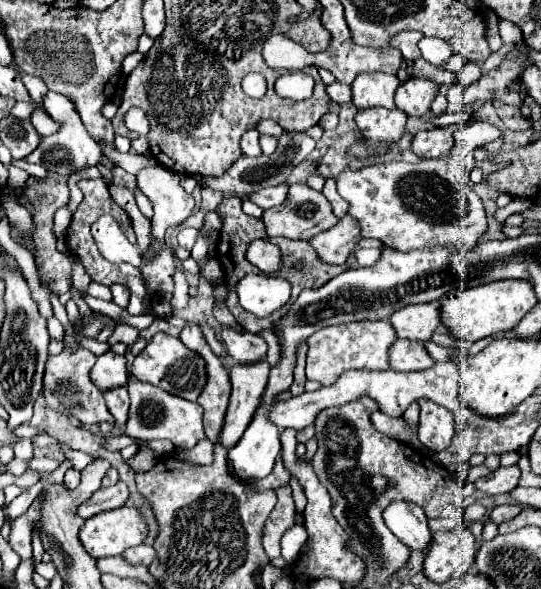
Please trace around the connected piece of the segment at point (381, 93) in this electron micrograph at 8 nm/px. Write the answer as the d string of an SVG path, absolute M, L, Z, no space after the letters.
M363 72L355 78L353 86L353 104L357 108L385 106L395 108L393 96L399 86L399 78L395 74L385 72Z

